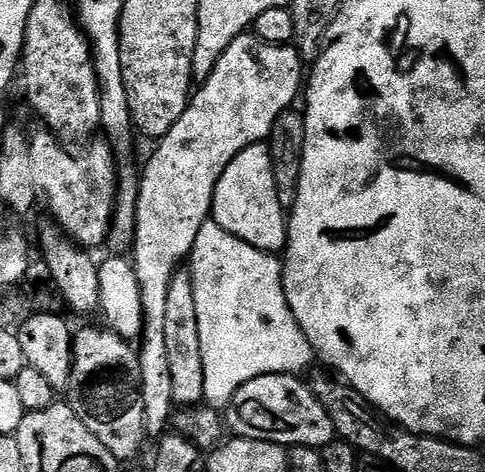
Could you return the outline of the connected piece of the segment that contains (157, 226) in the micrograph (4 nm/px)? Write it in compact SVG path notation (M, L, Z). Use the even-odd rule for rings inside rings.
M245 34L237 38L234 42L230 42L230 46L222 54L222 58L218 58L218 62L214 66L214 70L210 74L208 80L203 81L191 93L186 110L182 114L182 118L178 118L178 122L174 122L174 126L170 126L170 130L164 136L161 136L156 148L152 152L152 157L148 160L148 165L145 166L144 172L139 173L140 189L138 190L138 206L136 207L136 237L132 243L132 251L130 253L130 261L133 269L137 274L139 289L142 294L142 310L144 311L143 333L138 340L138 355L140 357L140 369L142 370L142 398L144 399L144 427L147 435L153 438L159 438L165 435L167 426L174 416L174 389L170 383L170 361L168 361L166 351L166 297L170 294L170 278L174 278L176 271L191 257L194 250L194 238L198 238L198 230L202 230L202 226L210 219L212 215L212 203L214 202L214 190L218 186L218 178L222 178L222 174L226 170L226 166L230 166L230 162L234 162L234 158L238 158L238 154L242 154L242 150L246 150L252 144L258 144L267 141L269 134L274 130L274 122L278 122L281 114L289 111L293 107L292 104L296 100L296 95L301 95L302 85L306 80L306 61L300 56L300 51L292 44L267 44L262 42L254 34Z

